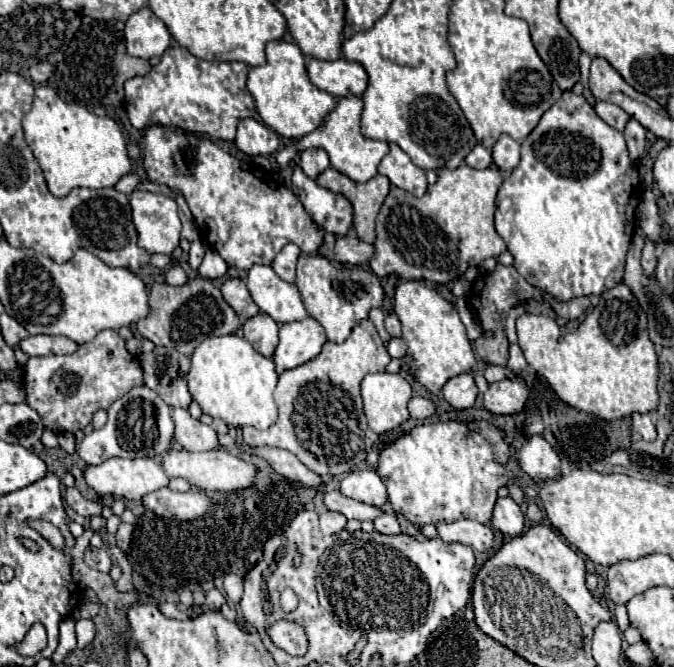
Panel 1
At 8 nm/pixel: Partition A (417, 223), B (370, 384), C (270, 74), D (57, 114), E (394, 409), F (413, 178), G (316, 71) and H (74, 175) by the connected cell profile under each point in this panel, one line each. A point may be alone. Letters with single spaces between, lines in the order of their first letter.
A
B E
C
D H
F
G

